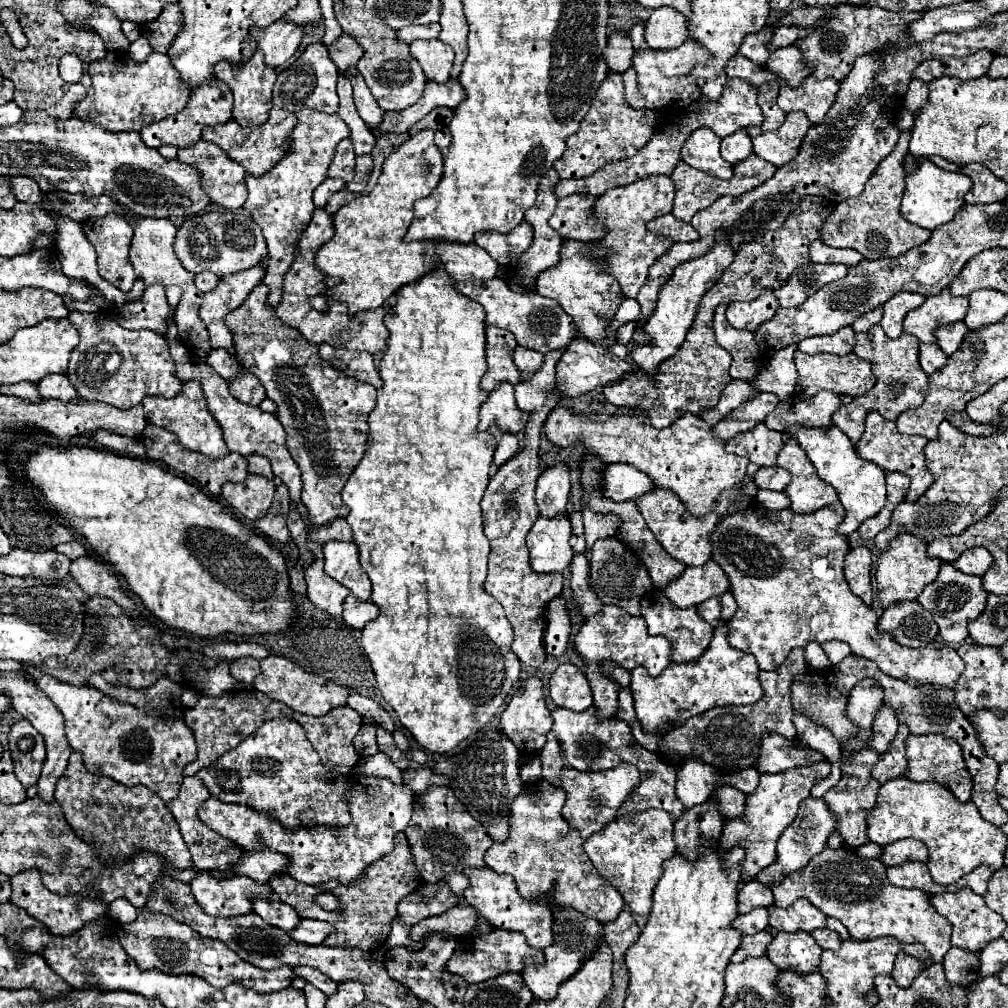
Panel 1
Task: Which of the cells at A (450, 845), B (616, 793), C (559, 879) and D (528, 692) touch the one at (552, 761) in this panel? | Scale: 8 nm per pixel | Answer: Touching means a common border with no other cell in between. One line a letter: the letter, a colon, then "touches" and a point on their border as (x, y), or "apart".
A: apart
B: touches (560, 774)
C: touches (550, 783)
D: touches (544, 744)

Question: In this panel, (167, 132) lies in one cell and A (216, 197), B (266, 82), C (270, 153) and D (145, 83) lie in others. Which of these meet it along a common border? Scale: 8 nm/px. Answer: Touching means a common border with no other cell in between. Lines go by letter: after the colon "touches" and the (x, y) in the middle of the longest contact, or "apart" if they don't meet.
A: touches (191, 145)
B: touches (231, 92)
C: touches (213, 125)
D: touches (169, 115)

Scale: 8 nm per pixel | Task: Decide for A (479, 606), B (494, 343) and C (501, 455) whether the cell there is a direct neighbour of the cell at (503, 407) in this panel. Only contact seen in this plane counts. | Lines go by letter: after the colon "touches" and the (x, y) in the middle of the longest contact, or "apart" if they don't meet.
A: touches (479, 418)
B: touches (500, 383)
C: touches (508, 432)

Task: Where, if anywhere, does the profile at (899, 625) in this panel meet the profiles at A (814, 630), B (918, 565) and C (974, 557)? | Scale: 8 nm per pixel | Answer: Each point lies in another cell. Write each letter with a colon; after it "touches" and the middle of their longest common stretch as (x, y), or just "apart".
A: touches (899, 643)
B: touches (900, 601)
C: apart

